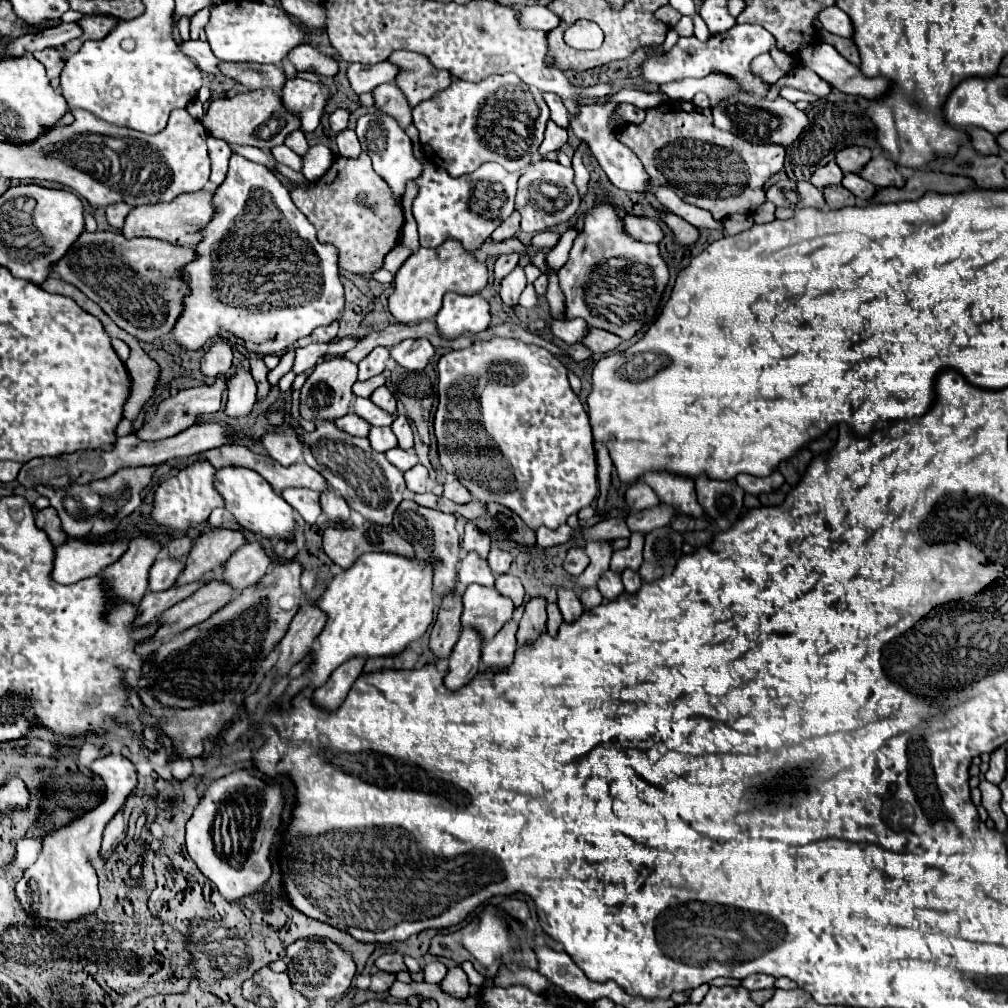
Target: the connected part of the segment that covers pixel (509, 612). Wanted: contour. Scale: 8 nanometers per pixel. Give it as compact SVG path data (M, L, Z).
M471 584L463 594L461 624L463 628L477 630L485 644L513 618L513 610L513 602L495 588Z

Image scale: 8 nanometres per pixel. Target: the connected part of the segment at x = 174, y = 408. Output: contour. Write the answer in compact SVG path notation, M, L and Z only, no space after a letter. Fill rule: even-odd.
M221 374L211 386L205 384L199 388L181 390L177 396L163 400L157 408L157 416L151 418L143 428L135 430L135 434L141 440L161 440L187 430L195 422L195 416L219 410L225 380L227 378Z

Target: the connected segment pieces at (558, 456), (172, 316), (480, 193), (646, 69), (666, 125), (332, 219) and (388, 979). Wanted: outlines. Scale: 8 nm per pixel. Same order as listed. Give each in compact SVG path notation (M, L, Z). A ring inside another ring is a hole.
M493 338L489 342L475 342L469 348L443 354L437 370L439 406L433 428L439 462L449 474L457 476L475 500L507 506L531 530L541 526L555 530L565 524L571 514L591 506L597 496L599 482L589 416L579 396L571 390L567 368L559 358L539 346Z
M83 230L77 242L67 250L51 272L77 286L85 296L97 302L103 312L125 332L141 342L153 342L171 332L179 314L181 300L189 294L187 282L179 278L181 268L195 258L193 248L183 248L153 238L127 240L117 232Z
M425 162L421 176L413 182L417 184L417 196L413 198L413 216L419 226L419 240L425 248L437 248L445 240L453 238L461 242L469 252L476 252L491 232L513 212L513 198L517 188L517 178L521 172L507 172L495 162L481 164L473 174L453 178L449 172Z
M735 24L731 30L711 36L707 42L699 42L695 36L679 38L677 44L669 52L647 56L639 64L639 74L641 74L643 80L661 86L661 84L675 82L675 80L685 80L685 78L705 78L709 72L719 70L719 72L725 72L725 74L737 78L749 94L763 96L765 94L765 82L759 76L753 76L749 72L749 64L755 56L769 52L776 43L774 36L761 26Z
M667 100L657 108L645 110L645 120L641 124L625 124L615 130L619 142L637 154L645 172L651 176L649 186L669 186L681 200L705 208L713 218L723 220L729 214L753 214L767 198L763 184L783 168L785 148L779 144L751 144L737 138L731 132L713 126L711 110L701 110L693 102Z
M365 152L357 160L337 156L329 172L315 186L297 188L291 192L291 198L317 228L317 238L339 250L339 266L345 272L371 274L381 268L385 254L401 238L405 216L395 206L385 180L371 168Z
M379 970L377 974L371 976L371 986L369 986L369 990L371 990L371 992L387 992L389 986L393 984L393 980L395 980L395 974L389 974L389 972Z

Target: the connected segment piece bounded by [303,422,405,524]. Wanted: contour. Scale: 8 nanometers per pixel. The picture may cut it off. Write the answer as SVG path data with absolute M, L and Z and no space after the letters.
M317 422L315 426L315 432L303 436L307 444L305 462L325 476L329 486L345 498L351 510L359 512L369 522L391 524L393 512L397 510L405 492L403 472L389 464L385 460L385 454L375 452L369 446L367 438L349 436L341 432L337 426L333 426L333 422Z

